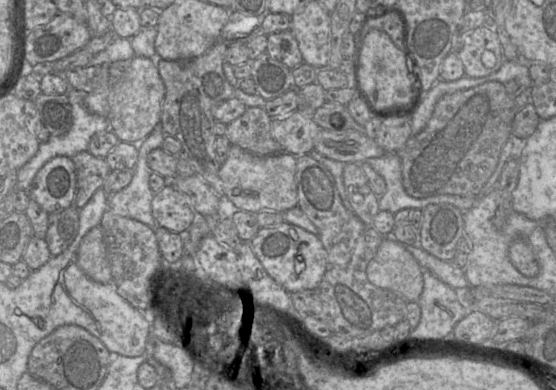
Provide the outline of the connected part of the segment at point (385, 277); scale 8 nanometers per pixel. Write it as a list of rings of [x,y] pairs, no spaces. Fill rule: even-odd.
[[[384,237],[376,255],[367,265],[366,276],[374,286],[399,294],[407,302],[417,302],[424,287],[423,270],[406,246],[392,237]]]

